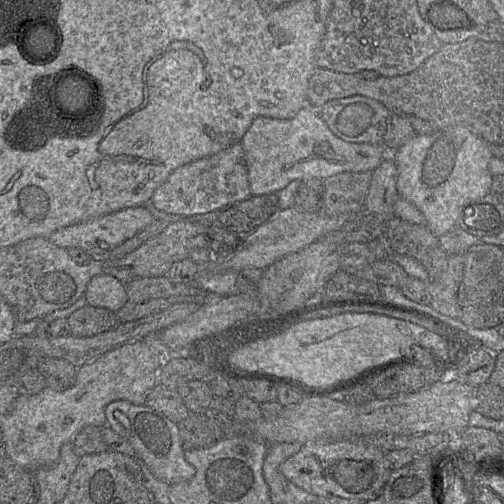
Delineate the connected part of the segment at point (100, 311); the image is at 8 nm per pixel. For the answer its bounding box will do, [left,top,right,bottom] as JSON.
[67,304,120,337]

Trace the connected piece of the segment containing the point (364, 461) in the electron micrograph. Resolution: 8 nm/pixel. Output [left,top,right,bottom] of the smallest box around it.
[280,439,392,499]

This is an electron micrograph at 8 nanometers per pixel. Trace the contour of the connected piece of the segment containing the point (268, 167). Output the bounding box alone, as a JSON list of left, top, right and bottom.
[240,105,389,196]

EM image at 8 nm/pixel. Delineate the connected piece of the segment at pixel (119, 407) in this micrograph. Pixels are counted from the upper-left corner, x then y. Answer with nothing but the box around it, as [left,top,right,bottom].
[105,400,196,484]

